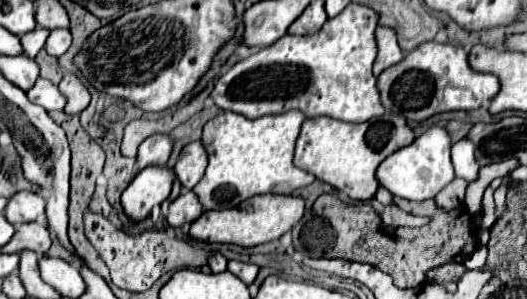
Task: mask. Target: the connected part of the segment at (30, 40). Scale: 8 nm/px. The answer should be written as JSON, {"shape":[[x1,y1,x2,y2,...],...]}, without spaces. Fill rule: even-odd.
{"shape":[[37,27,35,31,23,35,23,37,21,37,21,43,23,43,23,51,25,51,25,55,33,59,33,57,45,47,47,37,49,37,49,31,43,29,43,27]]}

